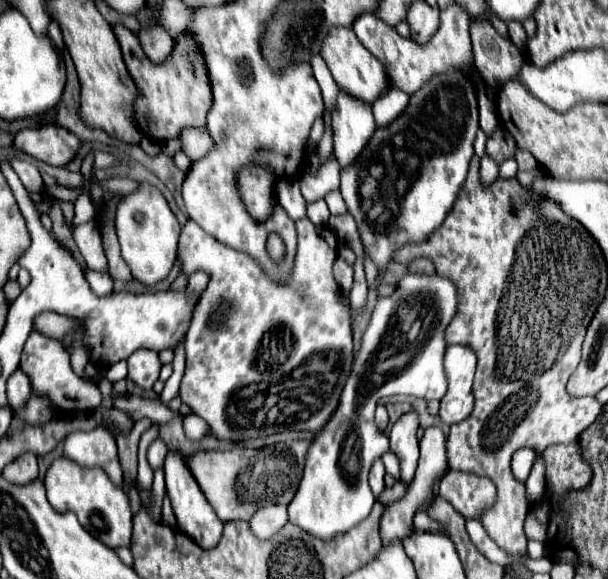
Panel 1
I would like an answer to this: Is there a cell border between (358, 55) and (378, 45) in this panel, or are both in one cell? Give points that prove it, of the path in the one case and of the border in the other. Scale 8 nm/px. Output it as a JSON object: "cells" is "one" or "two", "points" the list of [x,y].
{"cells":"two","points":[[352,28],[355,35],[357,35],[357,39],[363,44],[363,47],[368,49],[379,61],[382,61],[387,66],[392,78],[392,88]]}

